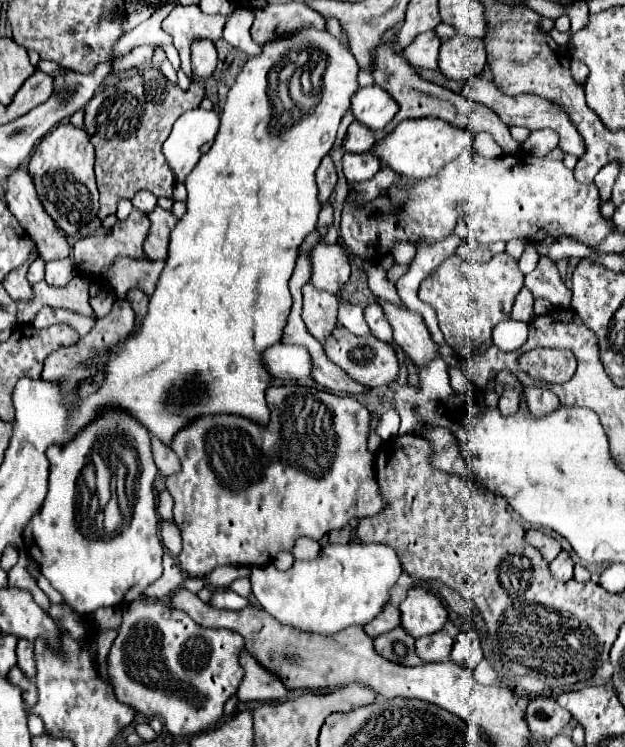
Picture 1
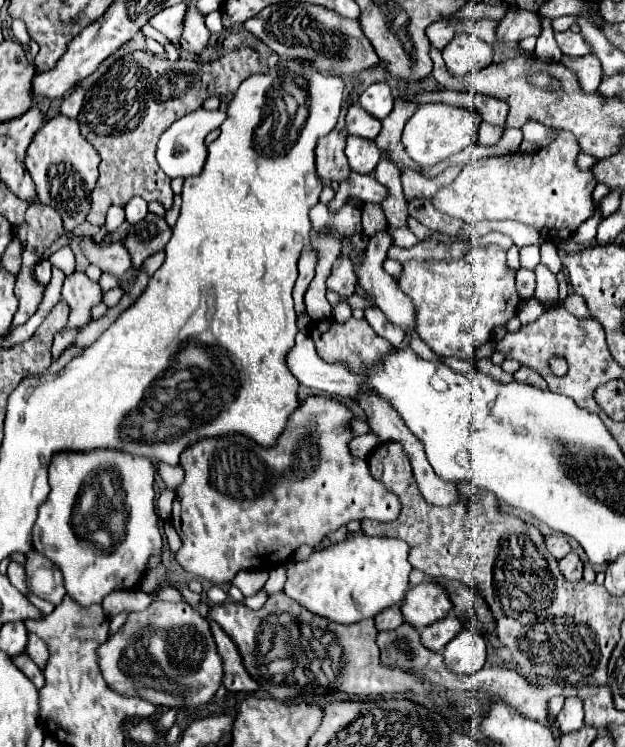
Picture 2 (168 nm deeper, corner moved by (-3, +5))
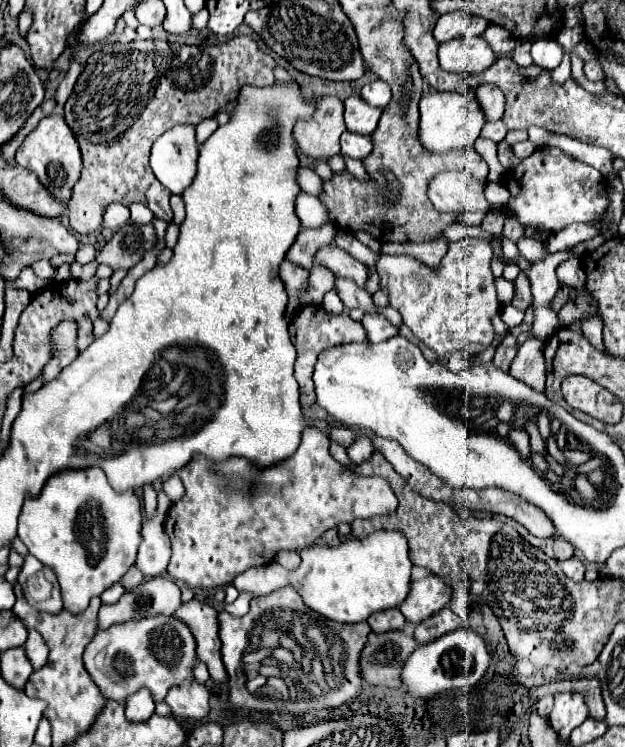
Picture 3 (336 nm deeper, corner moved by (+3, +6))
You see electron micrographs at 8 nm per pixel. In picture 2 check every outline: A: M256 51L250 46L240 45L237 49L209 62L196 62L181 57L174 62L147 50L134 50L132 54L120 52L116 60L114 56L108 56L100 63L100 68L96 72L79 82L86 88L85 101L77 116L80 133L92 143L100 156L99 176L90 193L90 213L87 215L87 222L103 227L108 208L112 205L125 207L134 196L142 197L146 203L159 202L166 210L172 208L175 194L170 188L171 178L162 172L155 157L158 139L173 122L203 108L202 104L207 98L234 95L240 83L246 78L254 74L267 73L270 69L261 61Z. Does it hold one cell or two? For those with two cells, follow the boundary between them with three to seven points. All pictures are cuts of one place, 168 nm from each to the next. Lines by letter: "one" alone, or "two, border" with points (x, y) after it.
A: one

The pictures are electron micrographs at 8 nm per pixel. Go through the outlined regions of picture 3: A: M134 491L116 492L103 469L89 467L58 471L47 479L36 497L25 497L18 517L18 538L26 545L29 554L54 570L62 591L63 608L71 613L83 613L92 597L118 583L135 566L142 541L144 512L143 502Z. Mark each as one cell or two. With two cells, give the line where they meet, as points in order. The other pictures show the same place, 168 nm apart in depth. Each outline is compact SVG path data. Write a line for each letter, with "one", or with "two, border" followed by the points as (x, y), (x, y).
A: one

